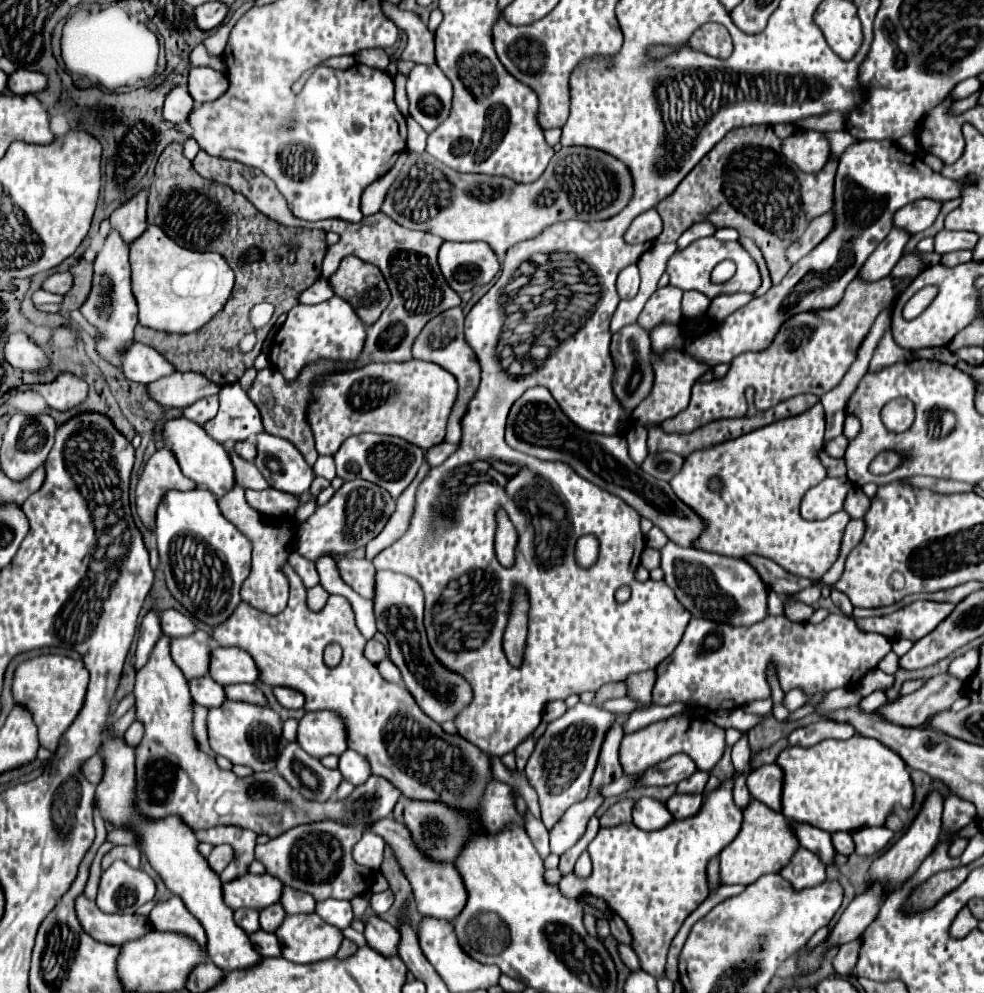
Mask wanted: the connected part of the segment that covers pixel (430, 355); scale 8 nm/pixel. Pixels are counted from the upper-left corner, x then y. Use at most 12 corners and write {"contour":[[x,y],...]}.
{"contour":[[464,313],[428,321],[412,353],[458,381],[446,441],[460,443],[462,419],[480,385],[480,361],[464,339]]}

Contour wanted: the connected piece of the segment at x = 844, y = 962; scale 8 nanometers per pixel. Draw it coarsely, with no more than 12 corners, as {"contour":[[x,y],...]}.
{"contour":[[862,937],[838,947],[833,961],[844,977],[858,963]]}

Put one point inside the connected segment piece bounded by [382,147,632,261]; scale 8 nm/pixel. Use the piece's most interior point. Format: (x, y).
(580, 183)

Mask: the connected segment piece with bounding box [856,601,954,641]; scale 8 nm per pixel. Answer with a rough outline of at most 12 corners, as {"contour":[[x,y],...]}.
{"contour":[[914,601],[892,615],[856,619],[890,641],[918,641],[954,603]]}

